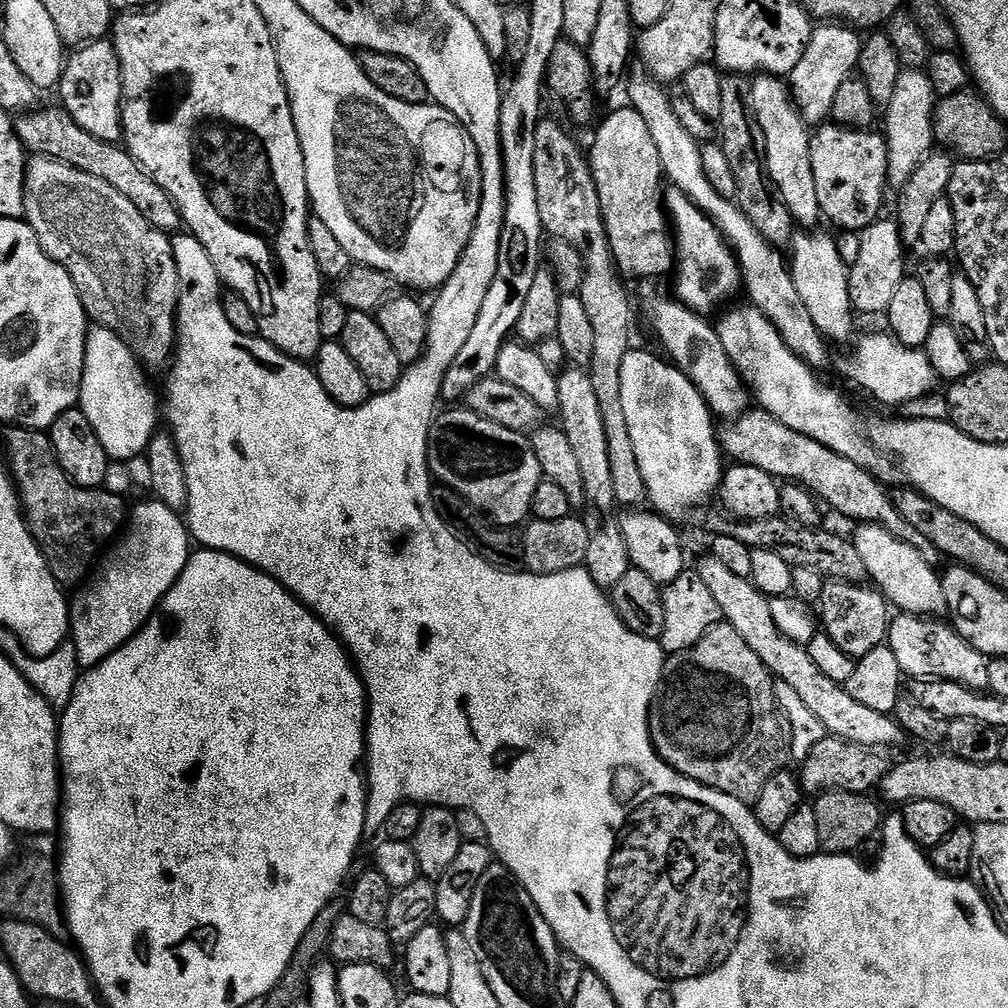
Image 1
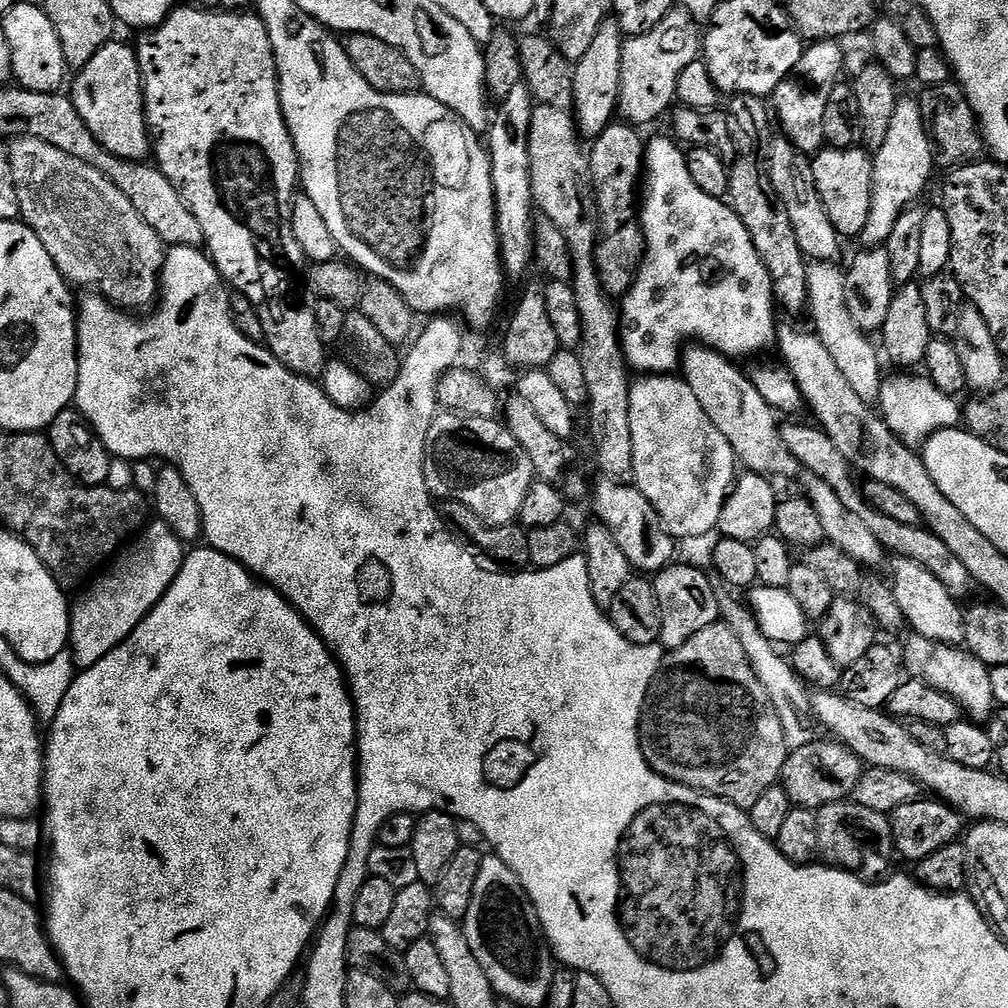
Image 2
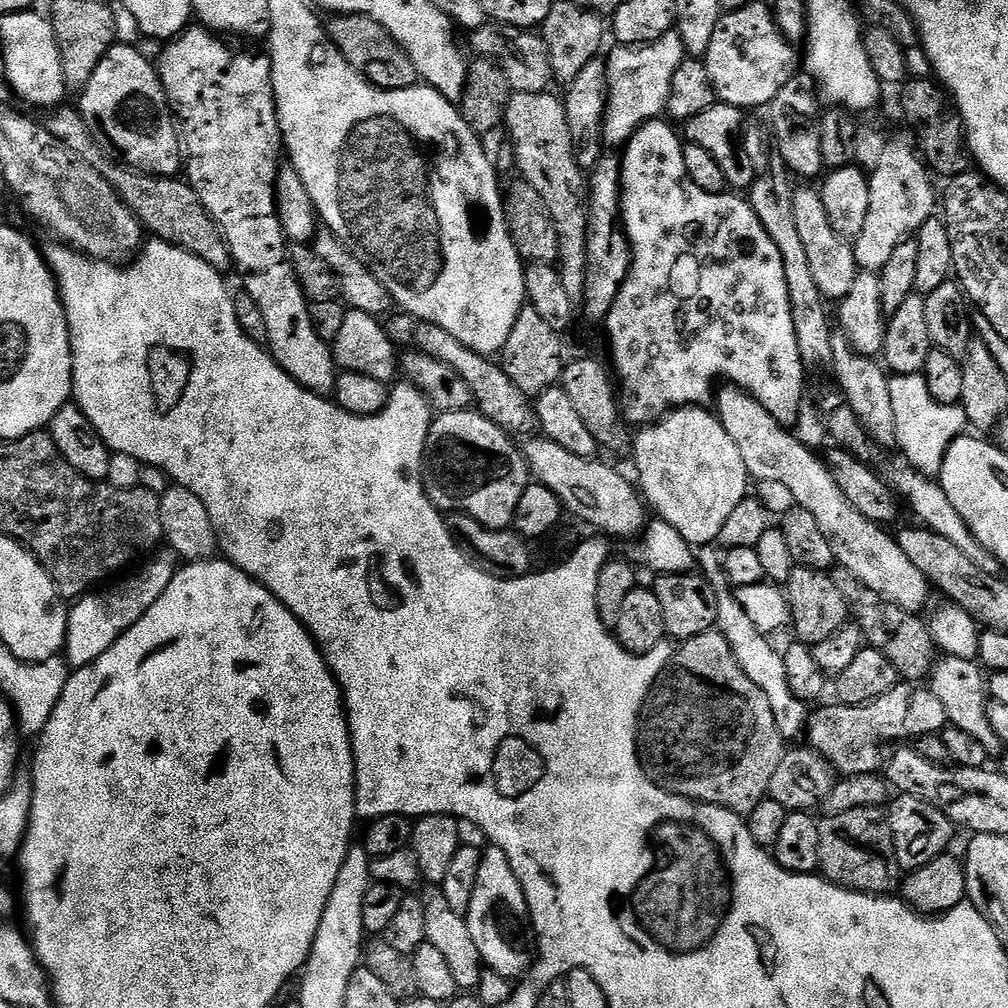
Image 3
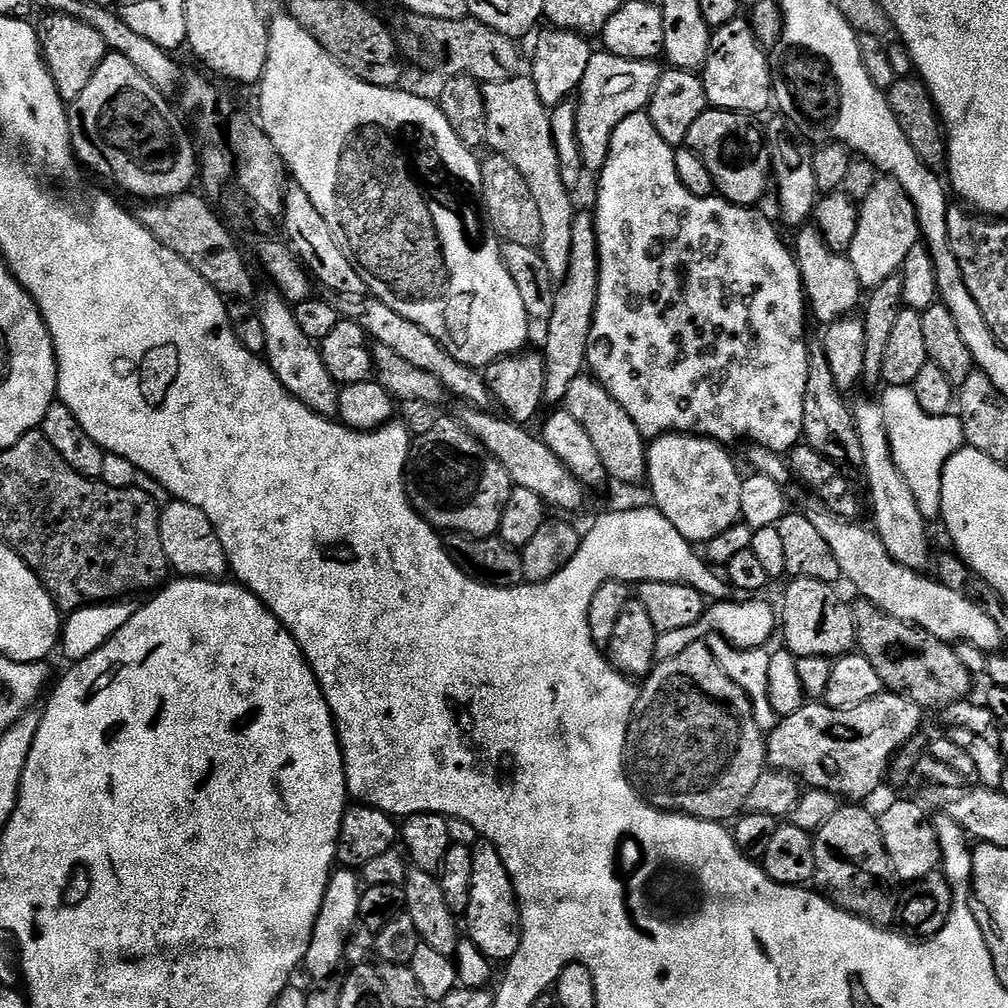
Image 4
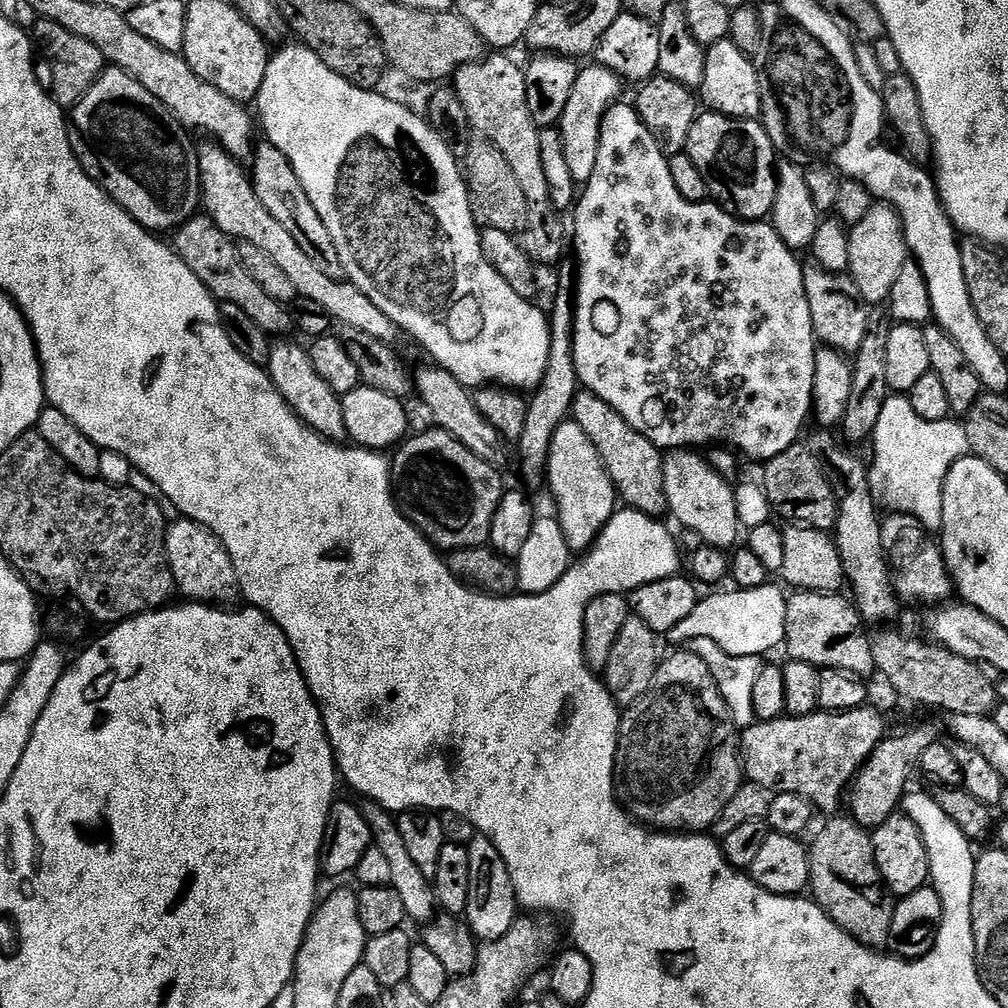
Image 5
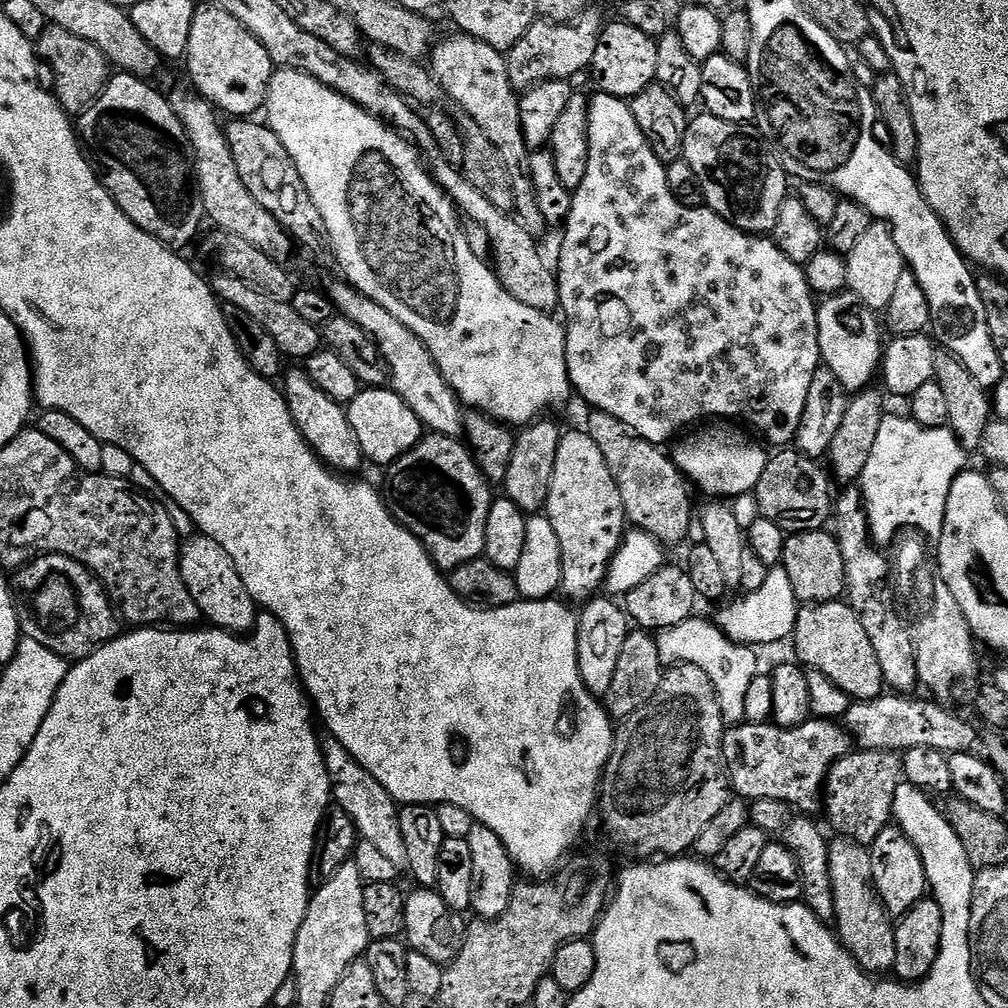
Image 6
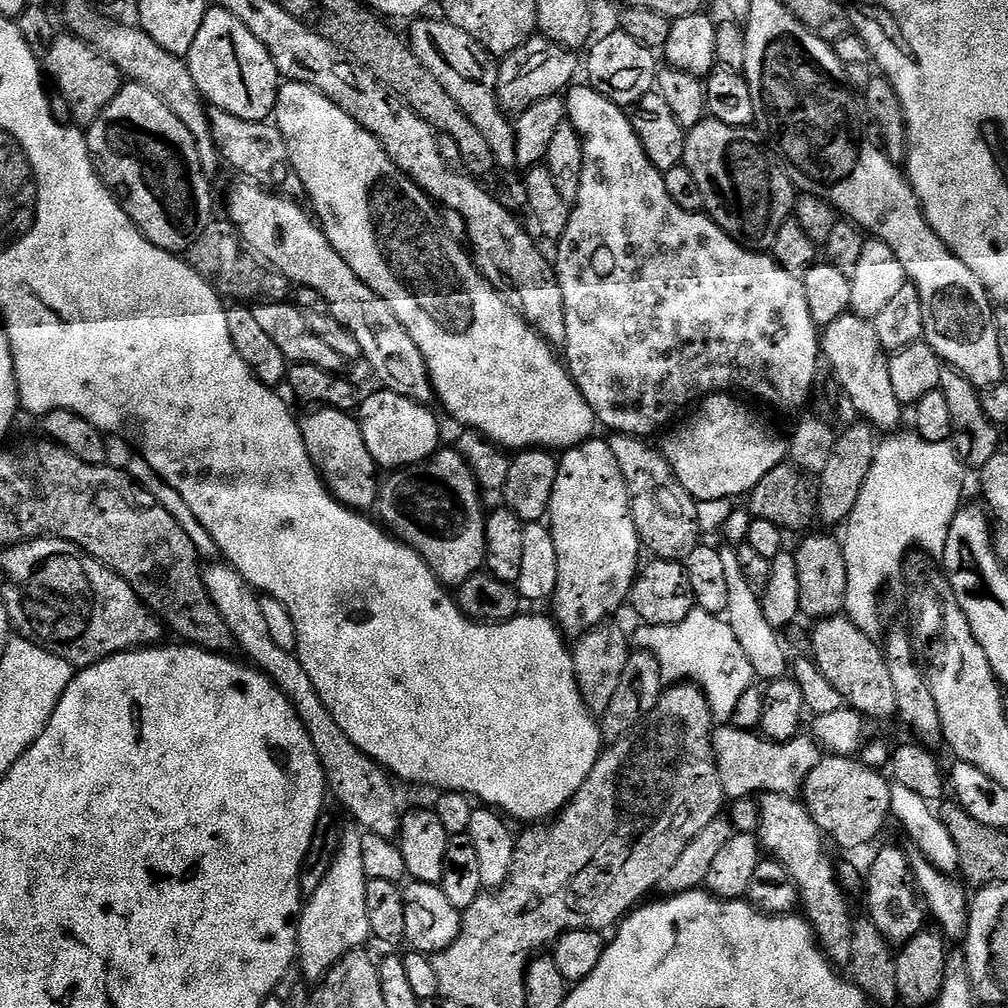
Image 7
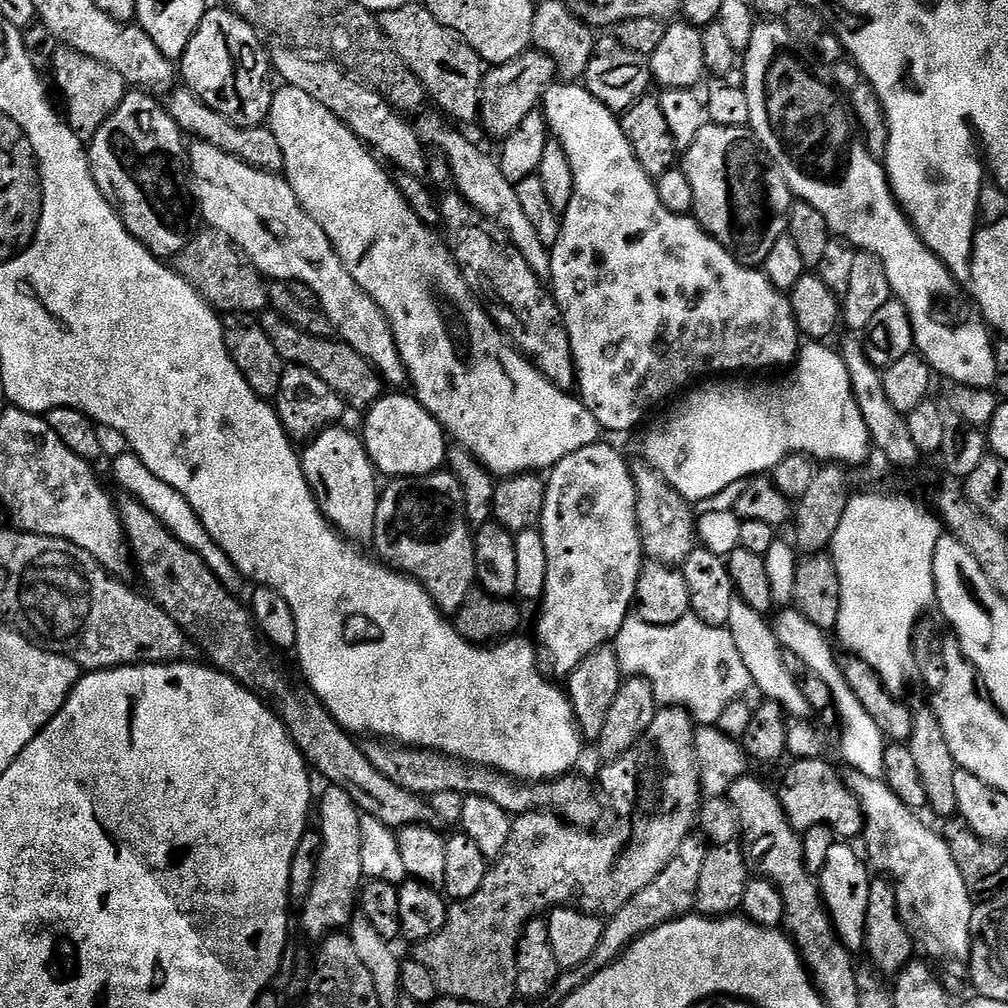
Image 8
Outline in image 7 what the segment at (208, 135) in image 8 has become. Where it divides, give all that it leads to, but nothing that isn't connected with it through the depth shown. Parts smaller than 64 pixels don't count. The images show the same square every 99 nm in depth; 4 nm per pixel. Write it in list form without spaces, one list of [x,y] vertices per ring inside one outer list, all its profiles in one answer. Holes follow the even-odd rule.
[[[209,107],[206,119],[212,130],[212,141],[220,159],[236,172],[241,172],[245,181],[259,184],[269,190],[280,190],[290,180],[288,143],[275,123],[263,120],[243,120],[221,108]]]

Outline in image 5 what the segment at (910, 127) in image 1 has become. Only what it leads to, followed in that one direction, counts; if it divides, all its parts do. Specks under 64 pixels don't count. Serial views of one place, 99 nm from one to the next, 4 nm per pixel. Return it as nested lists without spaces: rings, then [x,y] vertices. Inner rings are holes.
[[[873,203],[866,218],[862,218],[862,222],[851,225],[848,241],[850,242],[848,272],[858,286],[859,296],[869,306],[883,305],[894,287],[894,282],[898,279],[898,274],[902,271],[902,266],[906,266],[906,262],[910,259],[900,215],[889,204]]]

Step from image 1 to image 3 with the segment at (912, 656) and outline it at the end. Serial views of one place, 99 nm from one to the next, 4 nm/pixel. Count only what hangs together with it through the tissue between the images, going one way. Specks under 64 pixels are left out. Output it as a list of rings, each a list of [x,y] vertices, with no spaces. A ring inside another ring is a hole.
[[[953,656],[941,657],[933,665],[930,673],[930,687],[932,693],[938,698],[938,702],[941,702],[949,725],[953,729],[958,728],[962,733],[968,735],[965,737],[968,737],[973,743],[980,744],[987,759],[998,760],[1005,755],[1005,741],[999,738],[998,734],[994,734],[990,722],[986,719],[985,706],[988,701],[986,676],[975,661]]]

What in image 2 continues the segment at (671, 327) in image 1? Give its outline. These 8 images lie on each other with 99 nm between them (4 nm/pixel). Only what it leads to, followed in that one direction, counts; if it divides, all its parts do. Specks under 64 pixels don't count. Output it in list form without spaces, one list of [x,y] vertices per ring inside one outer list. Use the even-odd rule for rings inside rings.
[[[703,346],[685,347],[682,353],[682,379],[688,383],[690,390],[694,390],[694,398],[702,402],[702,410],[706,410],[706,418],[722,430],[722,438],[730,442],[730,446],[736,451],[736,459],[749,472],[759,472],[761,476],[777,478],[776,476],[796,476],[802,472],[802,465],[790,449],[784,445],[784,439],[780,437],[782,427],[778,419],[776,409],[758,394],[758,390],[753,386],[751,379],[740,368],[735,368],[733,361],[724,356],[721,352],[714,351],[713,348]]]

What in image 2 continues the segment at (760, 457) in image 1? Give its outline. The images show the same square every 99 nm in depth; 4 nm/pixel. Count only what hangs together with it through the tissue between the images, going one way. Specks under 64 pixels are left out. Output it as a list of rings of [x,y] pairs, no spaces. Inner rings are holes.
[[[785,423],[781,427],[780,437],[784,439],[784,445],[811,475],[821,476],[830,486],[830,490],[838,494],[842,506],[846,506],[850,514],[858,514],[858,518],[862,518],[862,523],[870,529],[870,534],[874,534],[874,538],[878,538],[885,553],[893,557],[910,558],[910,562],[918,562],[918,566],[926,566],[926,570],[930,570],[930,574],[934,574],[934,578],[938,578],[938,582],[942,582],[942,586],[946,586],[946,590],[950,590],[950,594],[956,600],[967,601],[967,596],[978,592],[974,578],[970,578],[970,570],[966,570],[966,566],[962,566],[962,562],[954,558],[954,553],[944,545],[942,538],[938,538],[924,526],[902,526],[902,522],[894,522],[894,518],[886,518],[886,514],[882,514],[870,504],[863,487],[859,483],[856,485],[857,477],[854,475],[851,463],[846,458],[842,458],[838,446],[830,442],[823,428],[819,426],[811,428],[808,424]]]

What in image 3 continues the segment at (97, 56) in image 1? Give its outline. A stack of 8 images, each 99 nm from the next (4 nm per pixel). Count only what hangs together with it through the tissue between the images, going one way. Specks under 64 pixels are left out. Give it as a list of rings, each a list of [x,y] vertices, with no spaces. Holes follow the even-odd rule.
[[[123,42],[113,44],[112,49],[102,58],[102,62],[98,62],[98,70],[90,74],[90,82],[86,82],[79,96],[80,117],[86,122],[94,142],[102,146],[107,156],[111,156],[133,172],[145,172],[148,176],[176,178],[181,175],[182,136],[174,123],[168,95],[164,93],[164,83],[160,80],[157,65],[153,61],[151,64],[138,49]]]

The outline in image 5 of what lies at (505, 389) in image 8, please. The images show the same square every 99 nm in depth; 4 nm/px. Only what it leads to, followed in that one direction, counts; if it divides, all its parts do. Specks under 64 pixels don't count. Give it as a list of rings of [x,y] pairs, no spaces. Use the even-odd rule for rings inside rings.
[[[299,42],[291,43],[285,43],[283,45],[285,48],[277,56],[275,53],[266,66],[266,78],[262,78],[260,92],[254,101],[255,107],[260,107],[258,124],[259,127],[260,124],[264,127],[264,132],[268,135],[265,136],[267,143],[278,146],[278,150],[282,150],[286,158],[290,158],[294,174],[298,174],[310,202],[314,202],[314,210],[318,210],[318,218],[322,218],[326,230],[330,230],[330,238],[334,238],[338,258],[344,267],[344,276],[354,286],[358,286],[358,290],[362,290],[362,294],[366,294],[366,298],[370,298],[370,302],[374,302],[374,306],[378,306],[378,310],[382,310],[386,318],[394,321],[400,327],[401,333],[408,335],[409,332],[436,359],[433,361],[439,367],[445,368],[451,376],[458,378],[458,382],[465,388],[469,390],[485,386],[503,386],[513,390],[539,388],[549,362],[549,346],[552,344],[549,317],[545,313],[543,316],[535,308],[537,305],[533,301],[514,294],[510,282],[506,282],[506,278],[502,278],[502,274],[498,274],[498,270],[494,270],[494,266],[486,262],[480,241],[481,225],[472,207],[468,181],[462,171],[461,161],[421,113],[419,116],[418,113],[411,112],[406,105],[379,96],[381,94],[379,91],[356,87],[346,78],[334,74],[334,70],[330,70],[330,66],[326,66],[326,62],[322,62],[322,58],[314,54],[314,50],[305,48]]]

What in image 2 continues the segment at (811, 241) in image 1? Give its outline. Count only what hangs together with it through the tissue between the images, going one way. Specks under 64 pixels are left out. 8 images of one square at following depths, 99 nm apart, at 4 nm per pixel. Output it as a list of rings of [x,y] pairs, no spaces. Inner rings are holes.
[[[812,262],[808,266],[808,307],[812,312],[812,324],[816,337],[830,350],[834,363],[842,370],[842,375],[850,382],[850,386],[868,404],[875,405],[880,399],[880,376],[881,353],[877,345],[871,344],[869,337],[854,322],[850,315],[850,306],[846,306],[846,282],[845,273],[836,269],[837,265],[832,262]]]

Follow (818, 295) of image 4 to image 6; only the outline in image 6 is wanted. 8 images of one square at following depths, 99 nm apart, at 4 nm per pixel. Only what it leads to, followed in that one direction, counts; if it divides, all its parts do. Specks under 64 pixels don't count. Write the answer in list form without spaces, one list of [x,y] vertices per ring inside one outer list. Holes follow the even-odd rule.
[[[843,291],[837,296],[826,296],[816,309],[818,346],[823,367],[829,368],[850,394],[869,387],[872,375],[877,375],[882,359],[882,324],[877,313],[868,308],[858,294]]]

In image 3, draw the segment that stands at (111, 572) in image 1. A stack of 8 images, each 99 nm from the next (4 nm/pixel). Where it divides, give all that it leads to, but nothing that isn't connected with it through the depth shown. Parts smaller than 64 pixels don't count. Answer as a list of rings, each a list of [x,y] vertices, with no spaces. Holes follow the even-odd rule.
[[[160,550],[149,560],[152,560],[149,564],[141,563],[129,580],[105,592],[96,590],[85,594],[71,605],[62,652],[73,669],[90,666],[90,662],[106,654],[106,650],[110,650],[110,646],[114,646],[114,642],[118,642],[118,638],[122,638],[122,634],[126,634],[126,630],[130,630],[130,626],[134,626],[134,622],[138,622],[138,618],[142,618],[162,594],[166,594],[166,586],[170,586],[178,567],[178,557],[171,550]]]

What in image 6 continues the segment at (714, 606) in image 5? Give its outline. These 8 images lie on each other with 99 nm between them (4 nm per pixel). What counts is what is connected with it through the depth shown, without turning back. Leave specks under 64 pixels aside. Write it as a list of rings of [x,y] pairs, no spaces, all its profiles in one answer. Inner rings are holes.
[[[784,567],[768,569],[762,590],[754,590],[741,597],[741,600],[736,600],[733,604],[725,603],[725,608],[714,616],[716,627],[721,628],[730,639],[745,646],[757,646],[756,644],[776,644],[784,639],[787,641],[793,635],[798,601]]]

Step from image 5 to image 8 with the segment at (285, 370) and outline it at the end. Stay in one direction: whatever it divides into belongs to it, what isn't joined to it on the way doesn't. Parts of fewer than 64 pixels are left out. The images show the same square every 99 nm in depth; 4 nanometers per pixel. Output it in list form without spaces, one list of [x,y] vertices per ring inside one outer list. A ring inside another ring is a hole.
[[[333,426],[324,428],[311,440],[307,441],[306,447],[302,452],[302,463],[304,474],[309,478],[320,476],[320,488],[318,484],[318,499],[320,509],[324,511],[324,517],[328,523],[344,537],[345,540],[355,542],[357,545],[364,546],[364,543],[375,541],[376,539],[376,519],[378,518],[378,502],[382,491],[382,484],[379,484],[378,473],[372,459],[368,457],[368,447],[365,446],[363,439],[356,436],[345,426]]]

